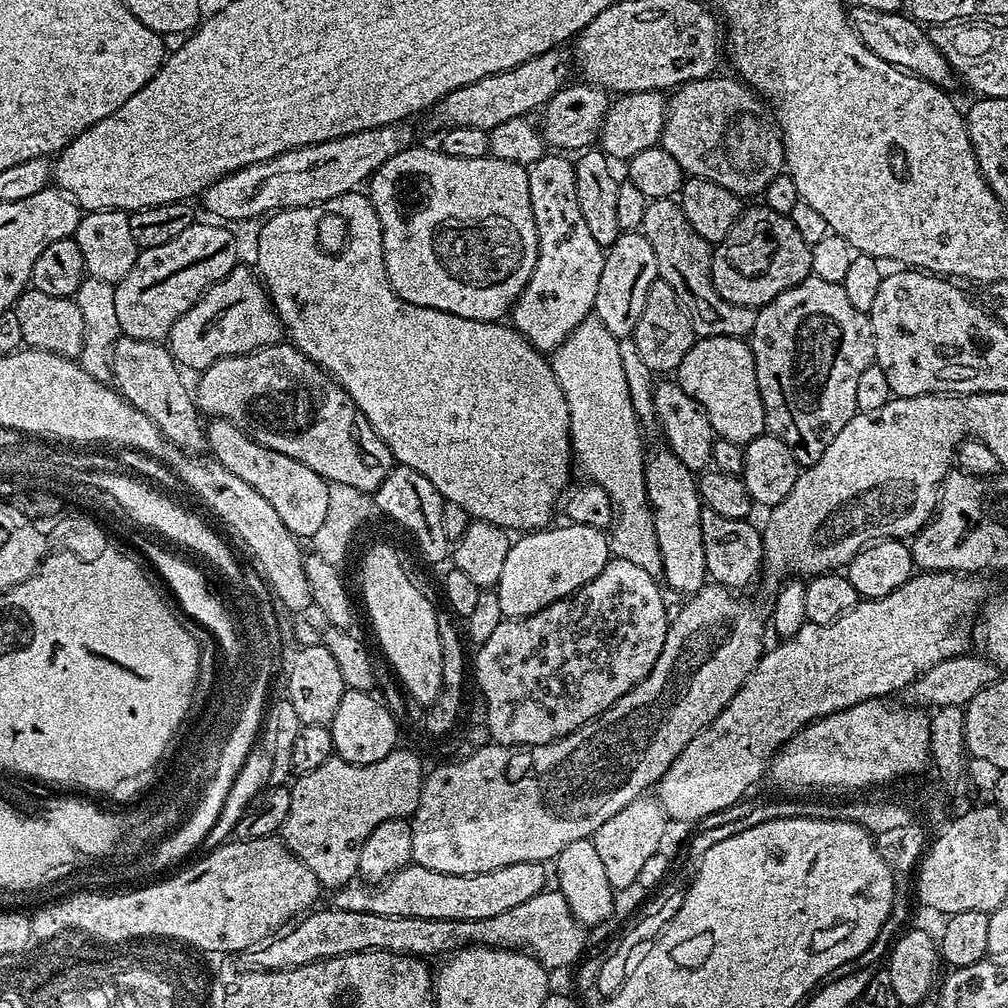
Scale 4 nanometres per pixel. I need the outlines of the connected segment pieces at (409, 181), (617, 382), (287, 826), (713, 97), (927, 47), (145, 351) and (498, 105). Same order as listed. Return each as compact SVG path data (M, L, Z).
M413 146L404 152L394 154L382 167L370 177L372 192L370 199L378 214L378 222L382 226L382 246L384 247L384 273L388 275L388 285L408 304L433 308L439 312L449 312L458 318L471 320L499 321L509 315L516 299L522 294L526 282L530 282L530 274L534 274L534 266L538 258L538 234L534 226L534 210L530 210L530 186L528 185L528 169L525 165L493 160L491 156L482 158L450 158L450 154L441 152L435 147L419 148Z
M596 315L587 316L580 325L557 346L551 353L550 363L554 370L554 378L562 386L566 394L566 406L570 410L570 434L572 435L572 452L575 461L584 467L589 481L606 490L612 499L612 506L616 509L616 519L610 529L610 548L619 559L634 562L646 574L660 578L664 575L662 554L658 550L658 534L654 530L652 505L646 494L646 451L644 452L645 437L640 431L640 423L634 414L634 406L630 398L630 386L626 386L626 369L622 367L622 350L620 340Z
M404 746L386 754L386 758L369 764L351 764L339 758L322 762L318 770L295 777L291 785L290 814L286 814L282 829L284 845L306 866L310 866L314 878L318 878L325 889L343 888L345 884L353 883L358 872L358 849L374 826L382 826L382 822L387 820L403 820L416 811L425 775L426 768L420 765L419 758L407 752Z
M713 74L705 80L682 84L667 97L668 113L664 119L660 144L689 177L714 182L741 198L759 197L766 186L770 186L770 182L774 182L774 178L785 171L784 137L776 126L769 105L743 79L731 80L728 76L720 75Z
M857 3L851 9L850 19L854 30L862 38L862 42L867 48L874 50L874 54L878 54L882 62L890 62L896 68L903 68L905 72L920 76L926 82L939 88L951 89L952 80L954 81L952 68L934 46L927 31L913 20L911 15L900 12L883 12Z
M121 335L112 348L111 367L110 380L115 391L138 410L142 410L142 414L146 414L146 418L158 426L165 440L177 444L189 454L201 451L200 448L207 445L206 432L203 423L200 424L202 418L193 393L184 385L180 377L181 369L163 343Z
M553 50L535 56L510 70L490 74L486 78L478 78L478 82L470 82L458 90L447 92L442 99L432 105L430 116L433 116L444 130L458 126L474 126L478 130L489 132L491 128L502 122L510 122L510 118L535 113L544 107L544 103L553 94L565 87L569 79L567 76L570 60L569 57L567 60L562 53L563 51Z

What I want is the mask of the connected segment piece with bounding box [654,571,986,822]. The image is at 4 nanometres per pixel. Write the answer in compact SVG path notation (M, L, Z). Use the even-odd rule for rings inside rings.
M925 572L913 575L912 579L907 580L902 586L898 586L898 590L894 590L890 594L886 594L881 600L861 599L846 614L842 614L834 622L829 624L809 624L802 626L802 630L798 630L798 634L789 636L779 641L777 648L769 647L764 655L760 657L758 666L750 674L750 678L746 678L746 682L742 682L742 686L738 690L738 694L734 694L734 698L730 698L730 702L718 714L718 718L714 718L714 722L710 722L700 731L694 738L690 738L690 742L686 742L686 746L678 754L678 758L674 758L674 762L666 770L666 774L655 785L654 795L659 800L660 805L664 808L664 815L669 821L676 820L695 820L701 822L708 815L712 815L718 811L724 811L732 804L743 801L748 796L747 792L759 782L763 776L769 771L772 757L779 752L791 736L802 731L802 729L812 724L815 720L821 720L823 716L829 716L832 712L841 712L850 706L858 706L858 702L866 702L867 700L879 700L881 698L891 697L891 692L900 692L907 689L923 672L930 670L934 666L938 666L938 662L949 660L955 656L963 656L969 651L968 648L968 619L972 615L981 611L982 605L985 603L984 584L979 575L961 574L959 572Z

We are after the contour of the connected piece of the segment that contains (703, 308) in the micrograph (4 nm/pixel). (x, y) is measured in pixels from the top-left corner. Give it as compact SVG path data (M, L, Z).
M675 199L649 200L646 206L646 218L642 218L640 228L644 237L654 246L654 258L658 262L659 279L674 286L674 294L682 302L682 306L692 315L692 325L697 337L705 336L739 336L751 337L756 321L757 309L738 306L726 302L714 290L712 281L713 245L686 222L686 214Z

